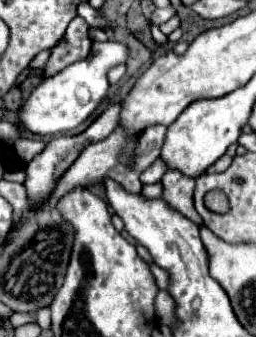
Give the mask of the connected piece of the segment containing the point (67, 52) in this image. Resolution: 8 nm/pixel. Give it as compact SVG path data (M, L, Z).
M75 17L65 33L65 39L53 47L51 57L47 61L47 65L43 67L43 79L53 77L55 73L63 71L67 65L75 63L75 61L83 61L83 57L87 57L87 53L91 53L91 37L89 37L89 25L85 23L85 19Z

